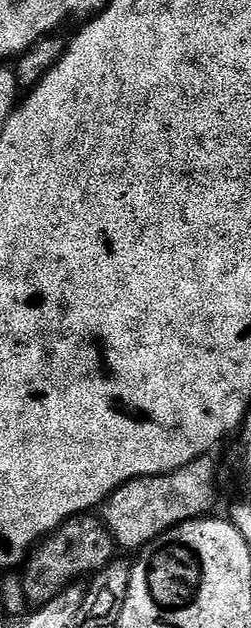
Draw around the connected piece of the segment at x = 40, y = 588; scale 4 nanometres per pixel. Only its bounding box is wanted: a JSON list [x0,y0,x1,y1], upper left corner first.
[23,513,115,608]

